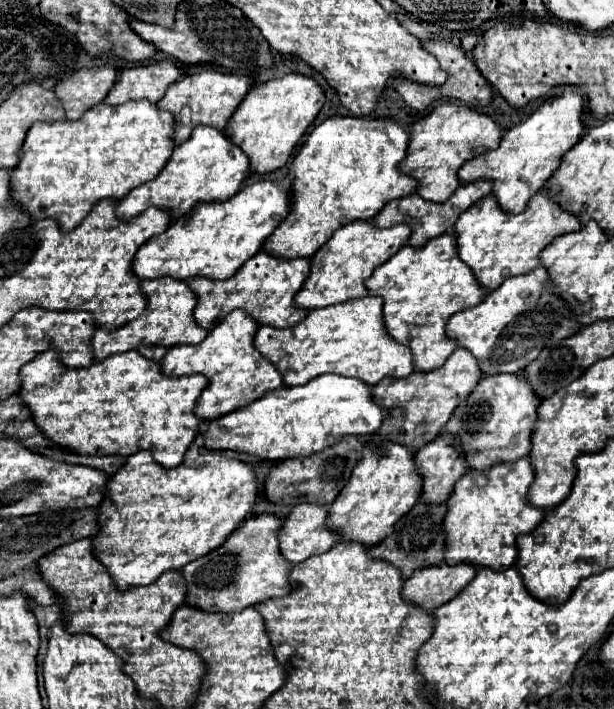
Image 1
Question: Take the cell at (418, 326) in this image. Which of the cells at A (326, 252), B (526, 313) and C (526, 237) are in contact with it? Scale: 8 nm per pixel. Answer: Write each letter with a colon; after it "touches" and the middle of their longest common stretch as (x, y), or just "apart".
A: touches (380, 265)
B: touches (459, 312)
C: touches (466, 264)

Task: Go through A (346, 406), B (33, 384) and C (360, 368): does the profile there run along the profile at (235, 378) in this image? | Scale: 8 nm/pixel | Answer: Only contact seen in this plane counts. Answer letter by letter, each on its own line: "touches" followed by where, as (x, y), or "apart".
A: touches (246, 406)
B: touches (188, 375)
C: touches (265, 358)

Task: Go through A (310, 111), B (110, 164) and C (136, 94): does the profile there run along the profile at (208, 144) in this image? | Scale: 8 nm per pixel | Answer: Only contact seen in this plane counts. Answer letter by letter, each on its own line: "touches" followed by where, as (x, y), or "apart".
A: touches (240, 150)
B: touches (151, 178)
C: apart

